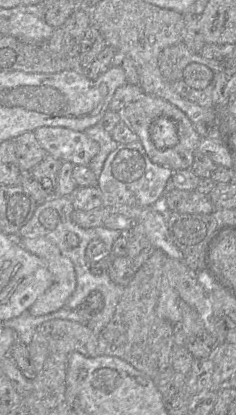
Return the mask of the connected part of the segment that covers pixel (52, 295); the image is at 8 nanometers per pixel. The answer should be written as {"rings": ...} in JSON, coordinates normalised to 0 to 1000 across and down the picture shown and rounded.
{"rings":[[[89,573],[81,588],[178,624],[225,667],[220,687],[119,745],[119,754],[136,761],[178,761],[275,740],[326,684],[305,629],[191,573]]]}

